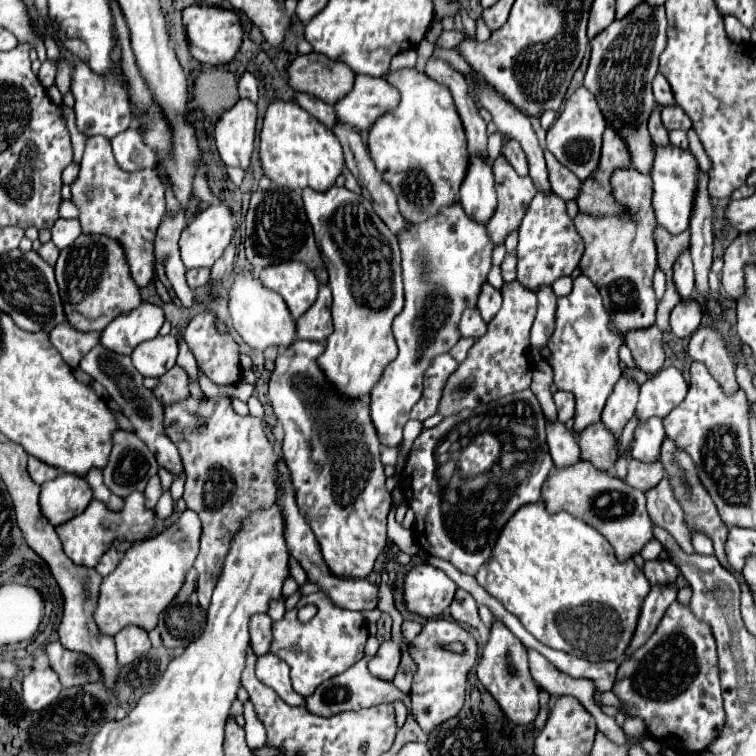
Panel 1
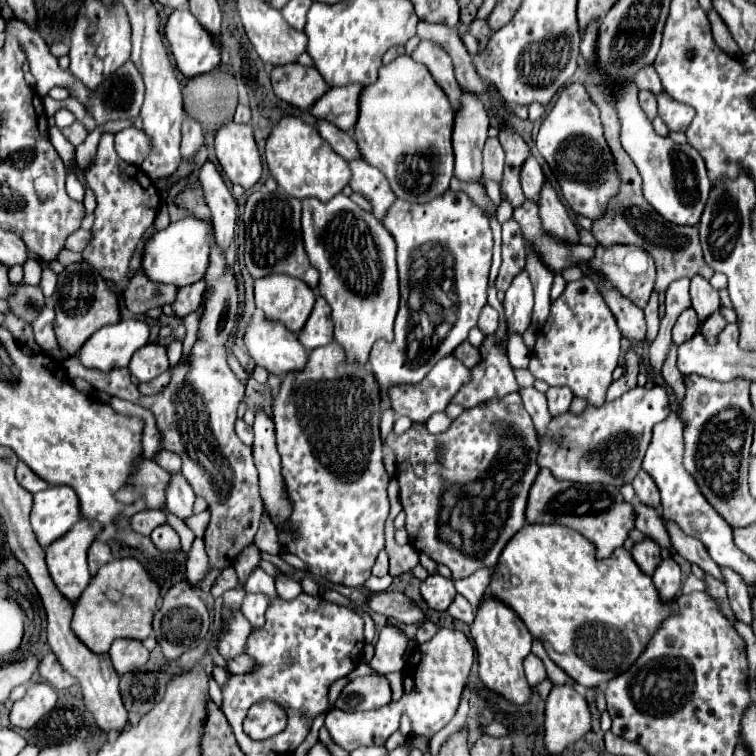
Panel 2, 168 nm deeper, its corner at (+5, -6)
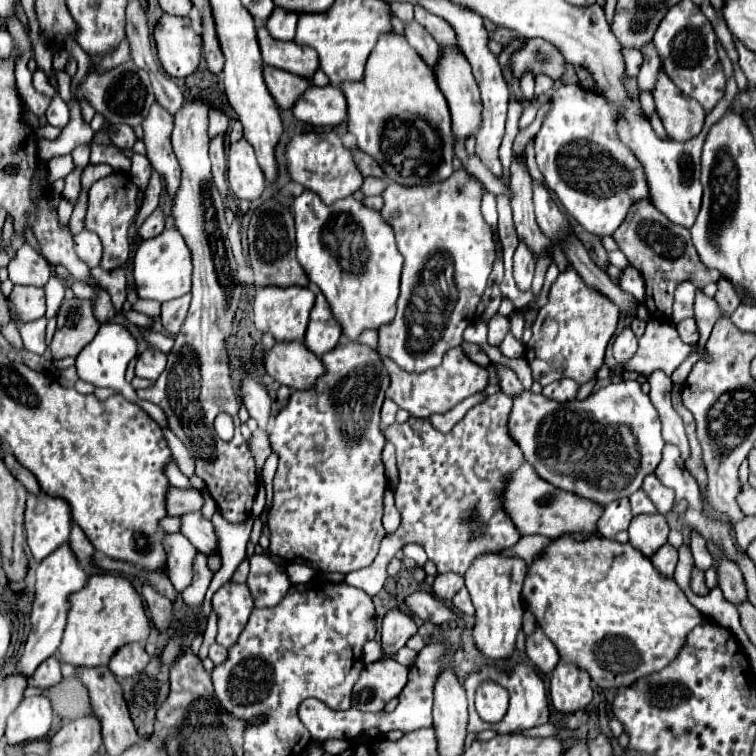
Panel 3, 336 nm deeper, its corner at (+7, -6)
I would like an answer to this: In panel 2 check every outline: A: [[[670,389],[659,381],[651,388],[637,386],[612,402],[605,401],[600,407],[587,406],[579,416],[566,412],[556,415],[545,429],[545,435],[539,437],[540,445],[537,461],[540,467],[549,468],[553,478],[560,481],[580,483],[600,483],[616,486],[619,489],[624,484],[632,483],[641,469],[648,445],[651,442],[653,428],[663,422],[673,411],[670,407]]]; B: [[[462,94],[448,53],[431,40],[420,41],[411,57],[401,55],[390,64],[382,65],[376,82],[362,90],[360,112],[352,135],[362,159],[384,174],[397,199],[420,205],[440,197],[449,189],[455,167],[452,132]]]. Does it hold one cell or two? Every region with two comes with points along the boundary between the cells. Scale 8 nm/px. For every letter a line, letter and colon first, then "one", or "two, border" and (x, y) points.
A: one
B: two, border (410, 57), (427, 70), (444, 92), (455, 112)

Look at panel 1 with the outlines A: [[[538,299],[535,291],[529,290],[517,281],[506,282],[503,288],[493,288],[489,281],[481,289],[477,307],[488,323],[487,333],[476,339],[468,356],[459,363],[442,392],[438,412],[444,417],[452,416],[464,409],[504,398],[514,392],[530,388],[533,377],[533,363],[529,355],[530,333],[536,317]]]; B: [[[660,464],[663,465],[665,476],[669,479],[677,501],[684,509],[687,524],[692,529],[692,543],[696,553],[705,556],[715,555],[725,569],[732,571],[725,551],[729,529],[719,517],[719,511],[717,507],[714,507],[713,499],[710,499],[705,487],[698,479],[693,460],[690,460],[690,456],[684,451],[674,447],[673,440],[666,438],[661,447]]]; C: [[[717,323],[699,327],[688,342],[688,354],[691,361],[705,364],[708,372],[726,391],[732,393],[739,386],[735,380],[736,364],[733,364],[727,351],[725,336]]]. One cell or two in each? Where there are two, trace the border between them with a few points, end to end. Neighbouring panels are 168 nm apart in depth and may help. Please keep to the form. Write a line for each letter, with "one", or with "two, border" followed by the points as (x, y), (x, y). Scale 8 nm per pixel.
A: two, border (500, 291), (501, 305), (488, 323)
B: two, border (692, 530), (699, 528), (711, 538), (714, 554)
C: one

